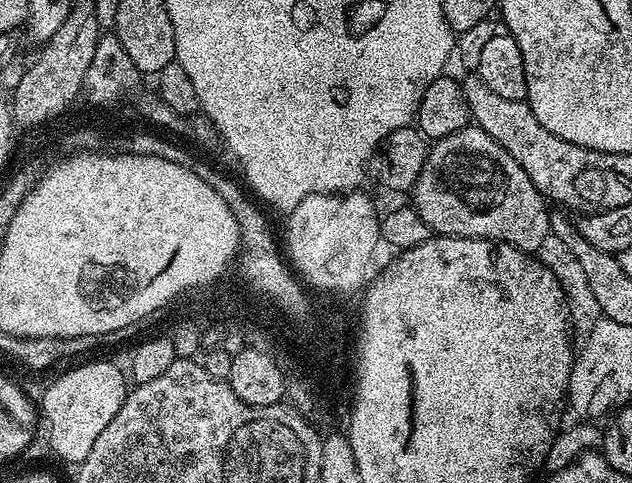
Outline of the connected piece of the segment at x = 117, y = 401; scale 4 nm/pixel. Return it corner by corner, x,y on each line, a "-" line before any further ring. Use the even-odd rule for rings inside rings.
88,362
66,371
49,384
44,394
44,410
42,406
42,430
44,426
53,452
62,461
79,464
86,460
90,448
94,448
94,440
98,440
106,424
110,424
118,408
122,408
130,386
125,371
121,367
120,370
112,362

